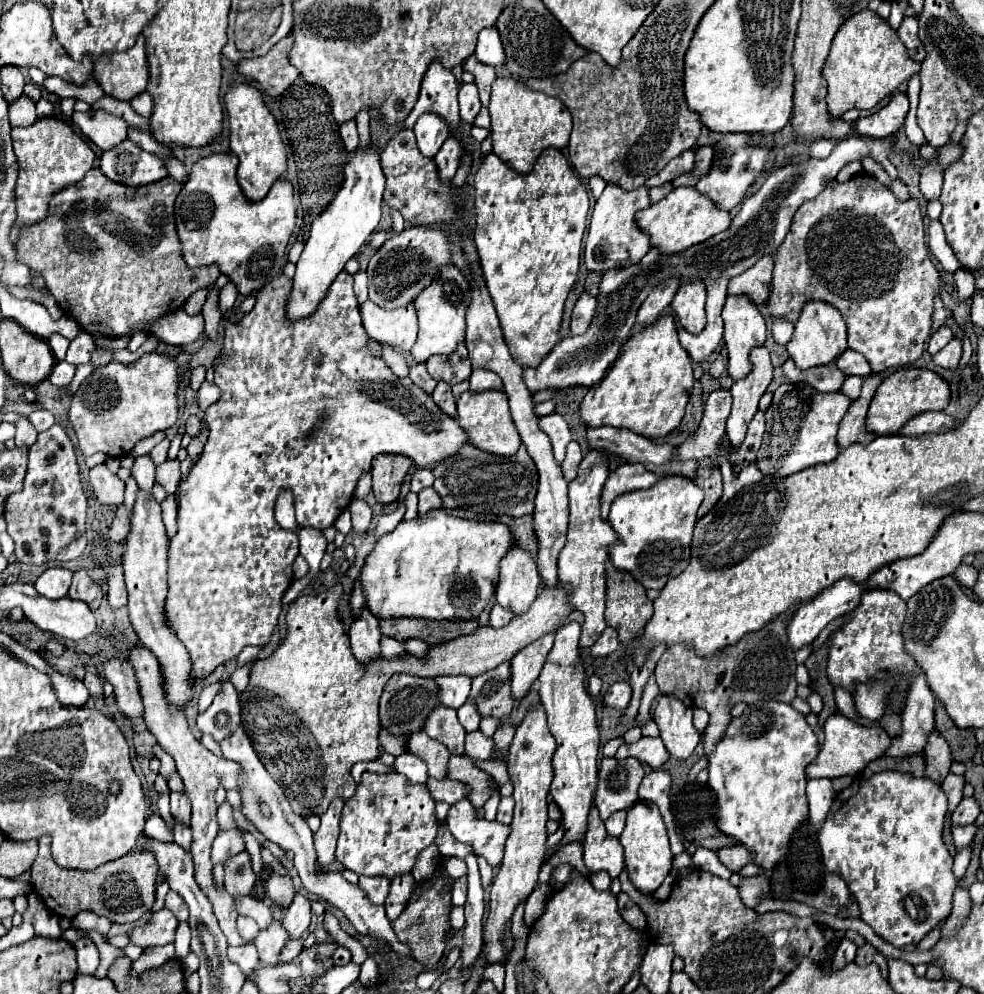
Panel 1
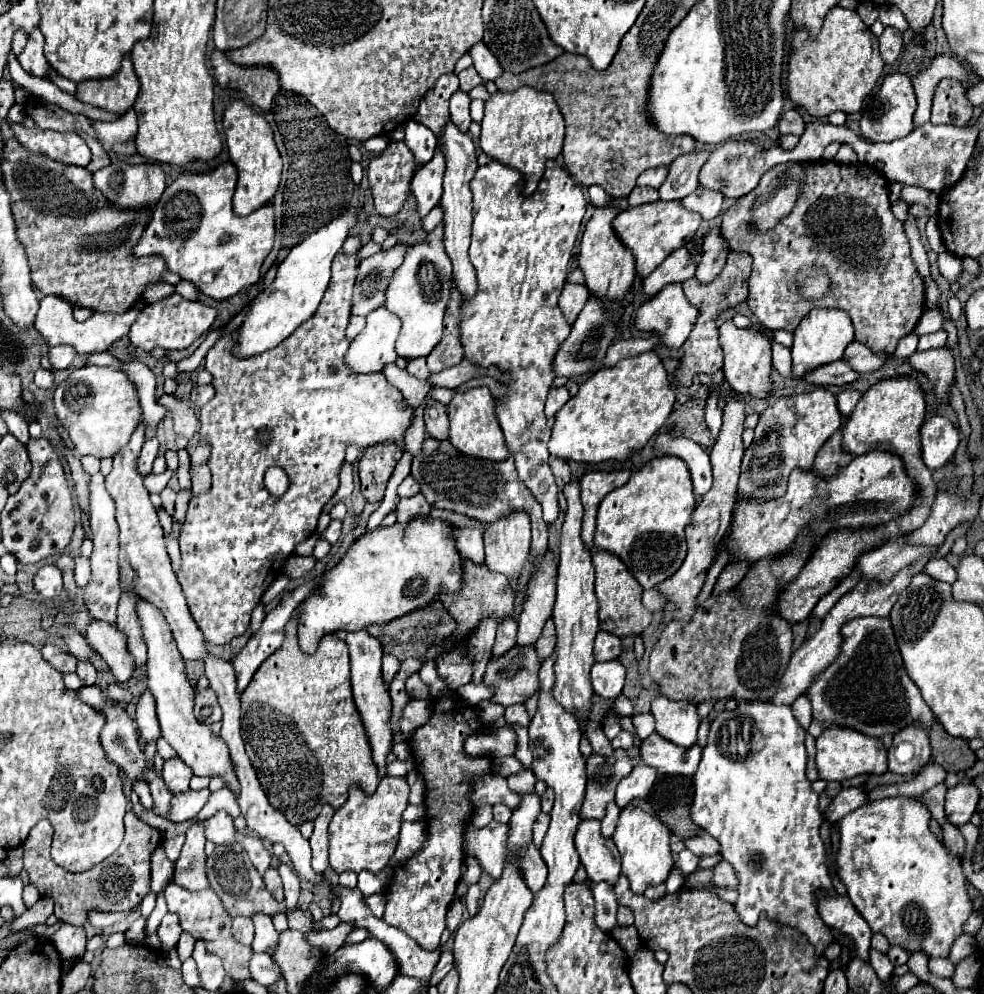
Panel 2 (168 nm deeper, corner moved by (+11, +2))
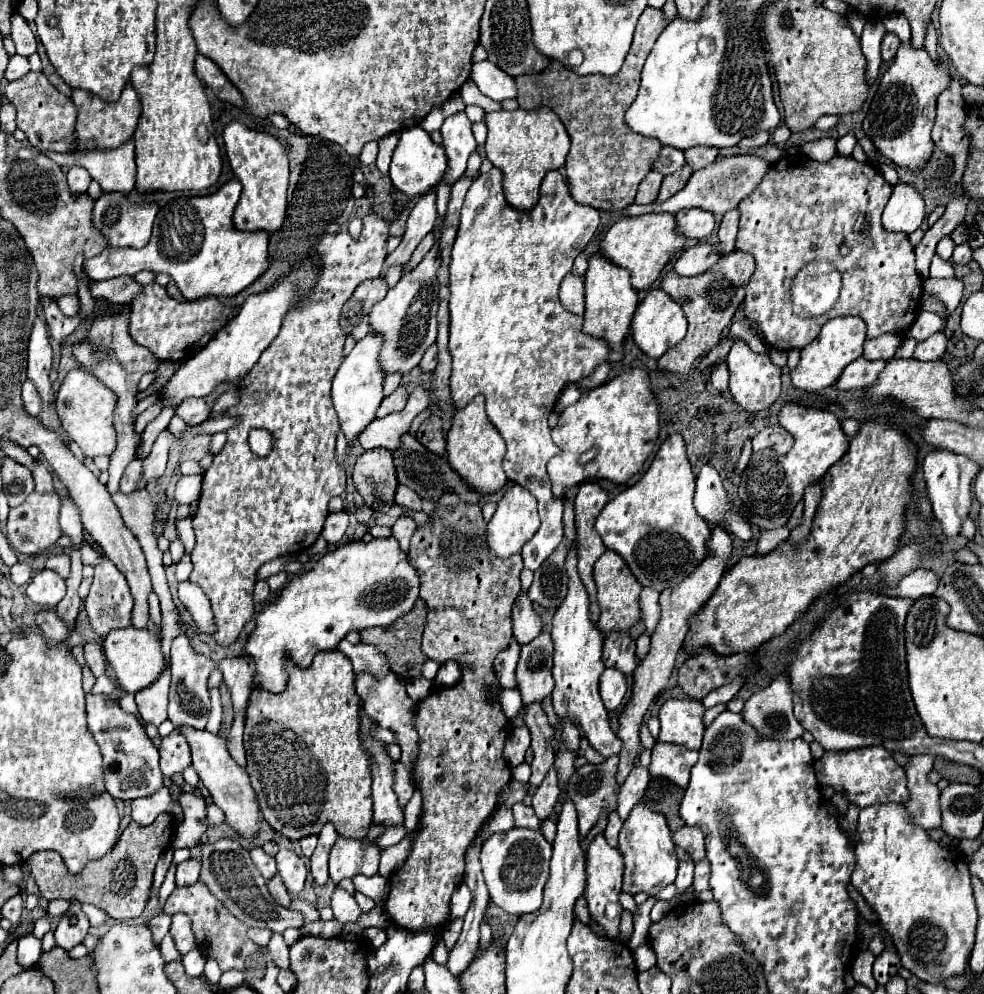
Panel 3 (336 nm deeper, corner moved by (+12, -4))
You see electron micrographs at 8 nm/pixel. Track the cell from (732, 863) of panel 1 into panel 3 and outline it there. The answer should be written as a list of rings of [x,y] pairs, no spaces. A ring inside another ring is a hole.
[[[682,827],[682,831],[672,833],[672,837],[674,837],[674,843],[692,857],[694,863],[706,859],[706,839],[700,829]]]

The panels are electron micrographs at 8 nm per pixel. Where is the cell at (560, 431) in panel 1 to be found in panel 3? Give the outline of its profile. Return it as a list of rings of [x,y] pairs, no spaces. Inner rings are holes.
[[[492,167],[486,175],[480,175],[472,183],[462,207],[460,229],[450,261],[450,389],[458,409],[470,403],[476,395],[486,397],[488,419],[508,445],[504,457],[504,471],[508,479],[516,479],[518,485],[528,489],[538,499],[542,525],[522,551],[524,567],[536,571],[554,553],[562,539],[562,501],[554,497],[546,473],[548,459],[556,455],[548,417],[554,411],[554,401],[562,387],[588,377],[598,365],[608,363],[612,347],[604,339],[586,335],[582,331],[582,317],[568,313],[558,301],[562,279],[570,273],[574,259],[598,229],[598,211],[572,199],[570,187],[560,171],[546,173],[540,187],[538,207],[524,213],[506,203],[502,181],[502,171]]]

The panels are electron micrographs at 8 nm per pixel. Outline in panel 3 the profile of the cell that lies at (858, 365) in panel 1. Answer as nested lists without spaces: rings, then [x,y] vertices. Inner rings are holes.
[[[880,335],[880,337],[864,343],[862,357],[870,359],[870,361],[876,361],[876,359],[890,361],[894,357],[898,345],[900,345],[900,335]]]

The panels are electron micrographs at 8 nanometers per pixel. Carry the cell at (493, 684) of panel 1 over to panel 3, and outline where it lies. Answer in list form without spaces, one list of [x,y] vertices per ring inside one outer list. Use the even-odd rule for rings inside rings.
[[[540,633],[536,639],[532,639],[530,643],[522,645],[520,651],[520,661],[516,667],[516,689],[522,695],[522,703],[530,705],[530,703],[538,703],[544,697],[548,697],[552,693],[554,687],[554,677],[552,677],[552,639],[550,633]]]

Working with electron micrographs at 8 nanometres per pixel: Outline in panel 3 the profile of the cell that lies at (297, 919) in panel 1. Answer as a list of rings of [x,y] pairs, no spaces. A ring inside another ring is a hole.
[[[278,851],[276,855],[278,863],[278,875],[282,877],[286,889],[290,895],[300,895],[306,881],[306,865],[294,851]]]

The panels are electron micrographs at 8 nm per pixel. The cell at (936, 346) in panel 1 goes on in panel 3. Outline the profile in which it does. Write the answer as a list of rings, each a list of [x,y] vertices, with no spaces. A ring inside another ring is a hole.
[[[934,333],[932,337],[918,343],[914,351],[914,359],[918,361],[936,361],[946,351],[946,337],[944,333]]]

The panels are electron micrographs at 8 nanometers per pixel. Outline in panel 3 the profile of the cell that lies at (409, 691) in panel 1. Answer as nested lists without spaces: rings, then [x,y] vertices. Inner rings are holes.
[[[342,639],[338,649],[352,661],[354,671],[368,671],[368,673],[376,675],[378,679],[384,679],[384,675],[388,675],[388,671],[390,671],[388,657],[372,645],[366,645],[366,643],[352,645],[346,639]]]

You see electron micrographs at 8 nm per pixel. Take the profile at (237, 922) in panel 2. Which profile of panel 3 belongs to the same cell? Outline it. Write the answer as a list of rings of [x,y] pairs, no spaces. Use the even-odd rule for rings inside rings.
[[[248,929],[246,935],[248,935],[250,941],[254,941],[260,947],[266,947],[268,939],[270,939],[270,931],[268,929]]]

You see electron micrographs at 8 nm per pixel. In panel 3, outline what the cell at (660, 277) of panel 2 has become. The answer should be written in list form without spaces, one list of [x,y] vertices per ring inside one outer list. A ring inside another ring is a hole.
[[[698,243],[698,245],[686,249],[678,257],[672,271],[682,277],[696,277],[696,275],[702,275],[704,271],[708,271],[718,259],[720,259],[718,251],[712,243]]]

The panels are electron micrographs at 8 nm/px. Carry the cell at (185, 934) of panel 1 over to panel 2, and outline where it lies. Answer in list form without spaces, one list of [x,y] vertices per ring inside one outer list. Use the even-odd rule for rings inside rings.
[[[183,933],[181,939],[179,939],[179,943],[177,943],[177,951],[179,951],[179,959],[181,961],[185,961],[185,959],[191,957],[193,945],[195,945],[195,939],[189,933]]]

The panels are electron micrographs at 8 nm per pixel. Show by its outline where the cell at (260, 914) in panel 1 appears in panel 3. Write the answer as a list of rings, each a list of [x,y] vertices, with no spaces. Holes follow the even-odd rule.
[[[272,933],[270,943],[268,943],[268,953],[270,953],[272,961],[276,963],[276,967],[288,969],[288,945],[280,933]]]

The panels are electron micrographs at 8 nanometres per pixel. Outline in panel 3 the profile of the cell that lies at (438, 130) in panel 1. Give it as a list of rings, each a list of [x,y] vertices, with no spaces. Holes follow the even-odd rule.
[[[420,125],[404,129],[400,133],[400,141],[394,149],[392,163],[390,163],[390,179],[398,191],[412,197],[422,195],[424,191],[436,187],[436,183],[440,181],[440,175],[444,173],[444,167],[446,167],[444,147],[436,145]]]

